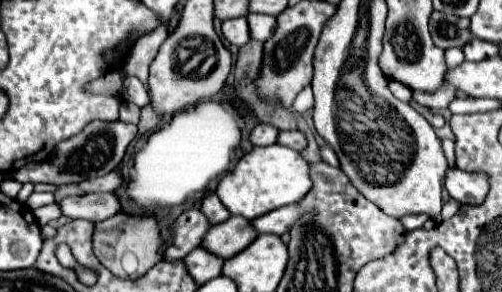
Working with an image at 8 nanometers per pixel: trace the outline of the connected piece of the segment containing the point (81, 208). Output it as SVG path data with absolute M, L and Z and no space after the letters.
M85 194L69 196L57 202L63 216L85 218L89 222L99 222L115 216L119 212L119 200L115 194Z

